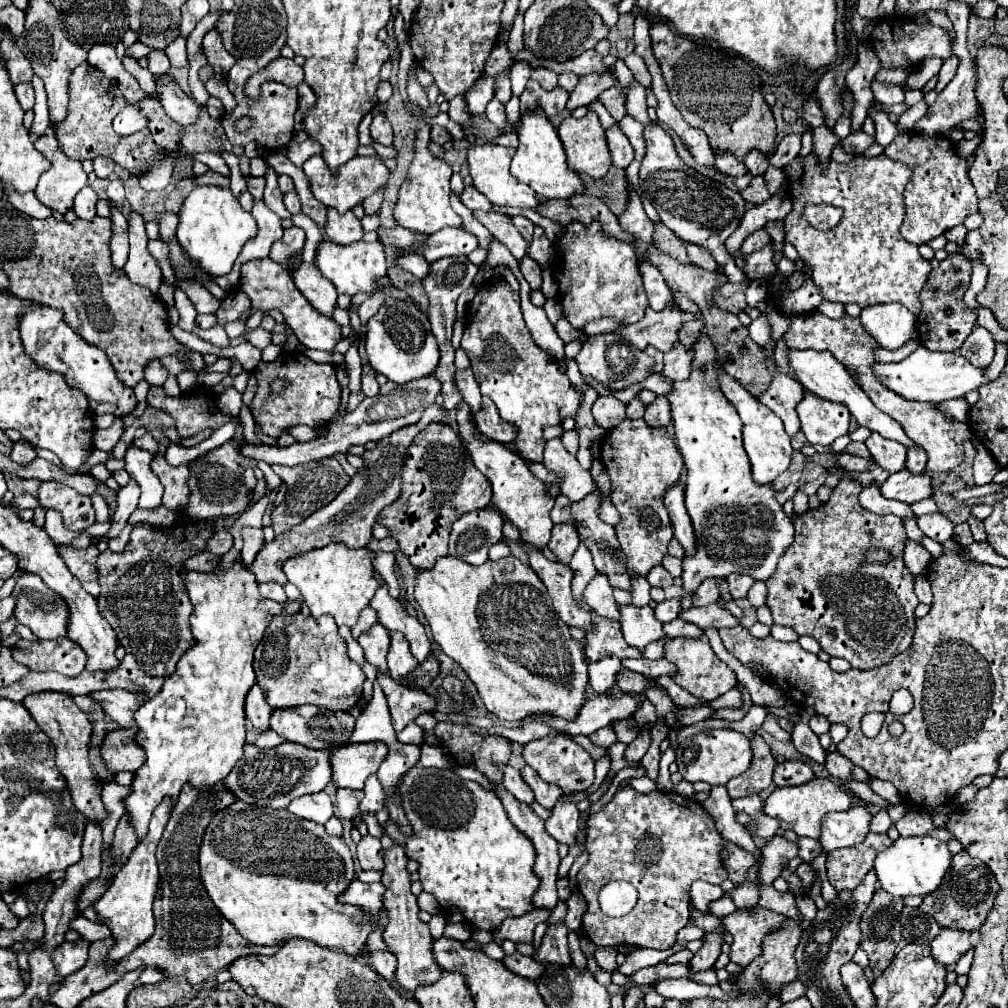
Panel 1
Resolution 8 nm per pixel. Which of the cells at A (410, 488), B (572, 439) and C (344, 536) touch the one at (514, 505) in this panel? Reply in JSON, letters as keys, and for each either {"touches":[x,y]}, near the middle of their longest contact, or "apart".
{"A":{"touches":[477,468]},"B":"apart","C":{"touches":[456,423]}}

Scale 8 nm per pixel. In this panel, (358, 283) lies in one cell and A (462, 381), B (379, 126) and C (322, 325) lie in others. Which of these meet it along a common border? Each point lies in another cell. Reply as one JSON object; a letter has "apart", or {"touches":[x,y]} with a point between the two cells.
{"A":"apart","B":"apart","C":"apart"}

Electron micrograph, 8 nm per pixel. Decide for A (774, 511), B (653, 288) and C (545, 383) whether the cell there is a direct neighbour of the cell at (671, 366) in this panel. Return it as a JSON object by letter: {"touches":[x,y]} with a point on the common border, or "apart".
{"A":{"touches":[690,369]},"B":"apart","C":"apart"}

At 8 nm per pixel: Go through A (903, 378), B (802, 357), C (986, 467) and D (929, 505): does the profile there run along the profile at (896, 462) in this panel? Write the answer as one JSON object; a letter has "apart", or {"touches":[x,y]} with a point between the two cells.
{"A":"apart","B":{"touches":[890,438]},"C":"apart","D":"apart"}

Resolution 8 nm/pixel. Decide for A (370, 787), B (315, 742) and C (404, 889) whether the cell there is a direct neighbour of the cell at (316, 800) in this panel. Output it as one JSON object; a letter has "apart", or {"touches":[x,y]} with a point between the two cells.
{"A":"apart","B":"apart","C":"apart"}

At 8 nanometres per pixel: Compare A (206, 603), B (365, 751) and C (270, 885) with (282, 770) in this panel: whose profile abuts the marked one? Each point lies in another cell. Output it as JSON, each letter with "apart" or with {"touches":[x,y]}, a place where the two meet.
{"A":{"touches":[236,762]},"B":{"touches":[330,766]},"C":{"touches":[260,806]}}

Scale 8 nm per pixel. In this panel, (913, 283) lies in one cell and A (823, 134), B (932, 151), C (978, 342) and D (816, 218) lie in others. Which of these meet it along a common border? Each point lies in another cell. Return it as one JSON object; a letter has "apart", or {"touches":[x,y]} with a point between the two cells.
{"A":{"touches":[818,157]},"B":{"touches":[902,196]},"C":"apart","D":{"touches":[825,205]}}

